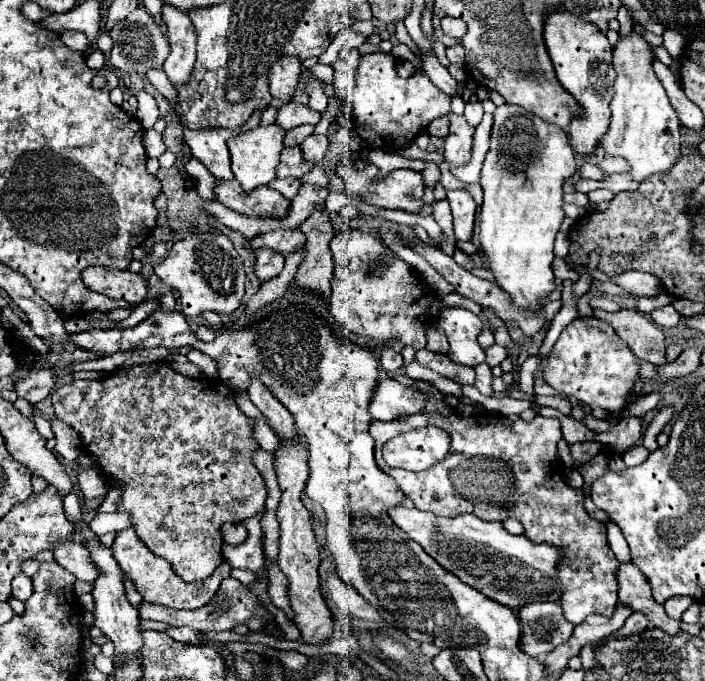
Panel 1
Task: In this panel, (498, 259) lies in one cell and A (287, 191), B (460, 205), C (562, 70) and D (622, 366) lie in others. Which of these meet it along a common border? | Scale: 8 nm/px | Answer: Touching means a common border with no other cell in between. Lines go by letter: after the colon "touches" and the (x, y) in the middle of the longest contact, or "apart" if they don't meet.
A: apart
B: touches (476, 220)
C: touches (570, 144)
D: apart

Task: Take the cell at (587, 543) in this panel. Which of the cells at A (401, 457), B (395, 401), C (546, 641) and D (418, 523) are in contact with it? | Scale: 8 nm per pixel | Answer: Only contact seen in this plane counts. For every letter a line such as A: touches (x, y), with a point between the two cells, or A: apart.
A: touches (410, 431)
B: touches (409, 415)
C: touches (563, 615)
D: touches (452, 515)

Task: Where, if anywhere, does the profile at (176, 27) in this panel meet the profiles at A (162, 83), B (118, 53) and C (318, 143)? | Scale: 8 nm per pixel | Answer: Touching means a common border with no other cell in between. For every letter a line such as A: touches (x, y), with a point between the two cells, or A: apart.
A: touches (167, 77)
B: touches (169, 52)
C: apart

